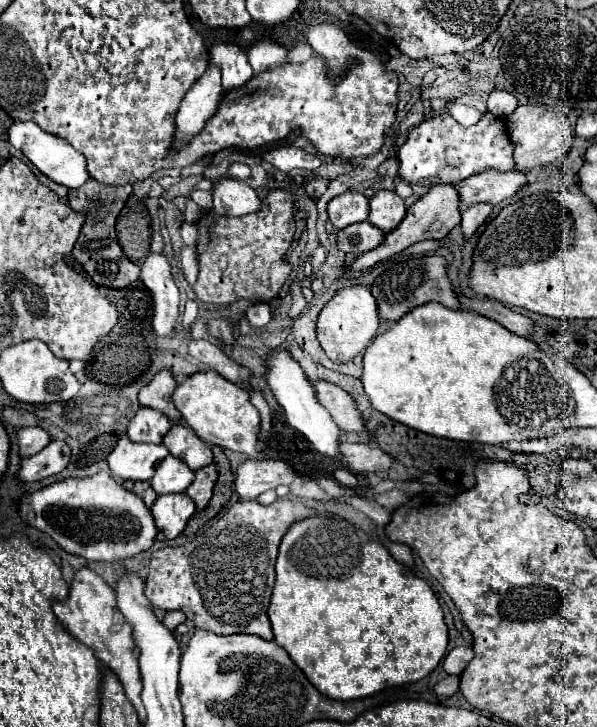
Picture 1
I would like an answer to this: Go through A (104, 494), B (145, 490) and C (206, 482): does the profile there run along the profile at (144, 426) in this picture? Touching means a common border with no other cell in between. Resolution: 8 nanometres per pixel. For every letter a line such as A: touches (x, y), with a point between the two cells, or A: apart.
A: apart
B: apart
C: apart

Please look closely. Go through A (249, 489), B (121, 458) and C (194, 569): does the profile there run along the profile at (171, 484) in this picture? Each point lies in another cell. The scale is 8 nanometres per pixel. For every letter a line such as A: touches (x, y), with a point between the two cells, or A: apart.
A: apart
B: touches (158, 465)
C: apart

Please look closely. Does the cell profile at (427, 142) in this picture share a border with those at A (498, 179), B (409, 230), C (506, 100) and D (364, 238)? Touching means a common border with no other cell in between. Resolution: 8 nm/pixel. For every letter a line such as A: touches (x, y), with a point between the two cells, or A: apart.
A: touches (486, 169)
B: touches (444, 182)
C: touches (495, 116)
D: apart

